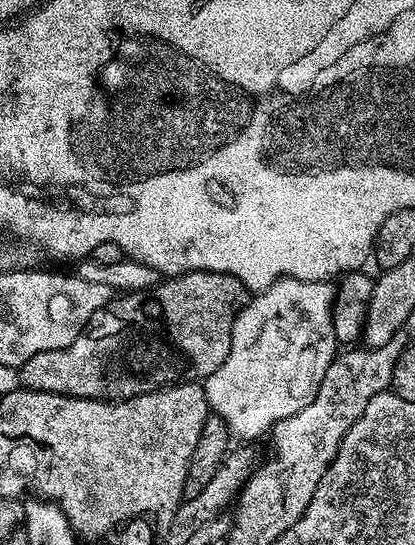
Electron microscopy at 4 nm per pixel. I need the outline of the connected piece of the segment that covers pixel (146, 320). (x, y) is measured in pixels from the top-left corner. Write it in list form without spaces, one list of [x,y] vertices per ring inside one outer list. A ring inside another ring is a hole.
[[[189,271],[183,275],[167,278],[165,281],[159,282],[157,287],[151,287],[148,291],[132,291],[119,294],[117,297],[111,298],[110,302],[105,303],[100,309],[96,309],[96,313],[90,318],[90,324],[80,333],[80,337],[76,337],[76,341],[72,341],[72,345],[68,345],[64,349],[41,351],[36,353],[36,357],[32,357],[27,361],[20,368],[20,375],[22,375],[21,386],[27,391],[71,395],[81,399],[109,399],[117,401],[140,397],[144,393],[159,391],[161,387],[172,387],[174,384],[183,381],[204,381],[212,372],[220,369],[220,365],[224,365],[224,357],[228,357],[230,352],[234,322],[238,312],[246,306],[247,302],[248,292],[246,286],[241,281],[228,273],[216,273],[215,271]]]

